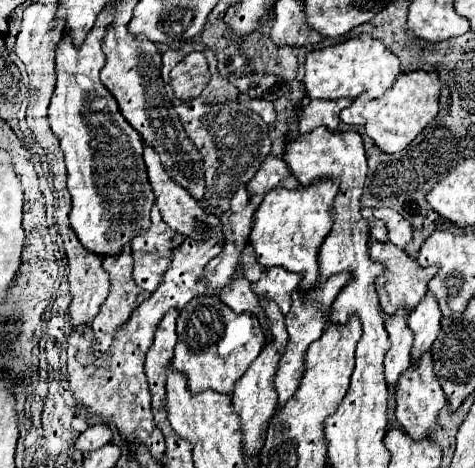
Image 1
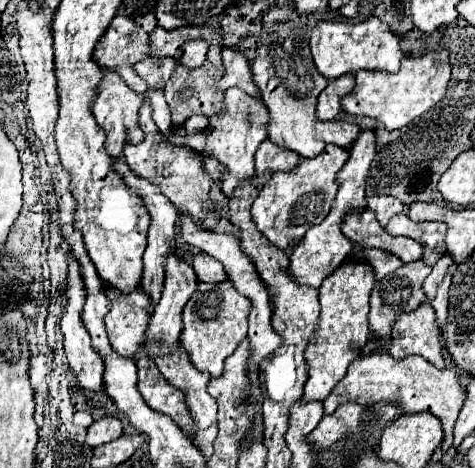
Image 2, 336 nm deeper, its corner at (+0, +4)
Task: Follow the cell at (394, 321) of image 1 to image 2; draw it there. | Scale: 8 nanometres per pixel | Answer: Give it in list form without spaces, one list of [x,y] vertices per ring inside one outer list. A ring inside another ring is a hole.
[[[421,260],[417,262],[411,262],[411,264],[405,264],[401,266],[397,272],[385,276],[383,280],[379,280],[371,292],[371,312],[369,312],[369,324],[371,324],[371,330],[373,330],[373,336],[379,338],[383,344],[389,340],[389,334],[391,334],[391,328],[397,320],[397,312],[411,312],[415,310],[423,300],[425,300],[425,294],[423,294],[423,280],[427,278],[427,274],[431,272],[431,266],[423,264]]]

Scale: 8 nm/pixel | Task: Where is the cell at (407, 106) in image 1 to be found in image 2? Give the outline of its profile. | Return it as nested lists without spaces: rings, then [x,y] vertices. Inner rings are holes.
[[[449,50],[429,52],[419,58],[405,58],[397,74],[381,72],[381,70],[359,70],[355,72],[357,84],[351,94],[347,94],[341,104],[347,114],[369,116],[387,126],[387,130],[397,130],[433,108],[447,90],[451,78]]]

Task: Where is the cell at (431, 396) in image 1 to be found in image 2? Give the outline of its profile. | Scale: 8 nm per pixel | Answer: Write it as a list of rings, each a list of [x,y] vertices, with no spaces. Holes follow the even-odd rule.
[[[425,302],[413,312],[399,314],[395,326],[391,328],[389,354],[393,358],[405,358],[409,354],[419,354],[427,362],[445,368],[443,346],[439,330],[435,328],[435,312]]]

